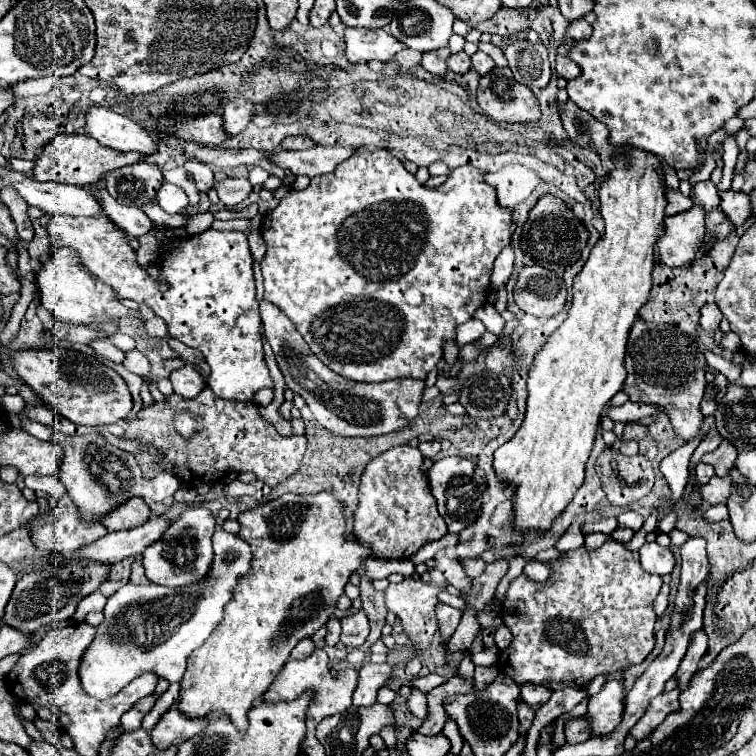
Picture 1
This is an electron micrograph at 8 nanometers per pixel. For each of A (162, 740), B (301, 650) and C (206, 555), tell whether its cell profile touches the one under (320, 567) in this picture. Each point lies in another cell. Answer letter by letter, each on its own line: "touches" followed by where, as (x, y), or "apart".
A: touches (187, 714)
B: touches (297, 643)
C: apart

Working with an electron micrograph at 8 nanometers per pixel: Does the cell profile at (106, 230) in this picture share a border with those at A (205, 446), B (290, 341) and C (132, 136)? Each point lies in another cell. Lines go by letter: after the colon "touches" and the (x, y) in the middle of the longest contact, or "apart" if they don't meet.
A: touches (227, 398)
B: touches (258, 312)
C: apart

